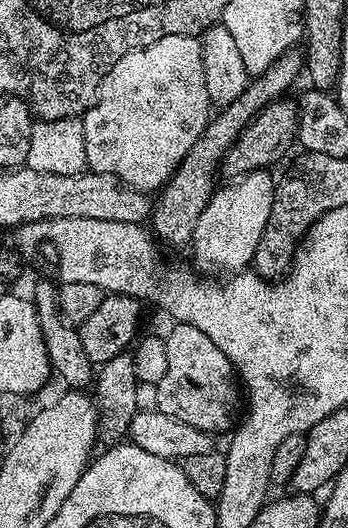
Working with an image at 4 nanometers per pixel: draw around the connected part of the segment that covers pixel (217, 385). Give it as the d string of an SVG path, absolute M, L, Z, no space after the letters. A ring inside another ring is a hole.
M175 322L173 326L174 332L165 336L168 370L156 384L158 410L188 425L196 425L201 431L229 432L236 423L234 410L238 407L238 391L240 395L234 366L212 345L208 333L200 333L200 329L187 323Z

